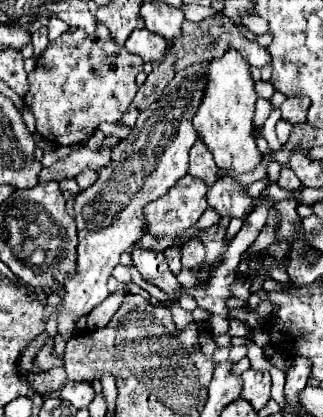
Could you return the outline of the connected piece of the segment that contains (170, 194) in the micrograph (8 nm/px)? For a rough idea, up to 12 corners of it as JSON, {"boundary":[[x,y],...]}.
{"boundary":[[186,174],[144,208],[158,240],[192,228],[206,208],[204,180]]}

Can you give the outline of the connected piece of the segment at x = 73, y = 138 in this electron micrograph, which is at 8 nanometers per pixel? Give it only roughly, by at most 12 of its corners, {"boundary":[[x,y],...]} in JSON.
{"boundary":[[104,24],[66,32],[28,74],[44,140],[82,144],[118,122],[142,60],[168,42],[142,28],[126,48]]}

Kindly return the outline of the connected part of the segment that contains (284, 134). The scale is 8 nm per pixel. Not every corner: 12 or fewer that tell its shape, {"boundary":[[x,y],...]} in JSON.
{"boundary":[[283,119],[277,122],[276,135],[282,146],[288,141],[293,124]]}

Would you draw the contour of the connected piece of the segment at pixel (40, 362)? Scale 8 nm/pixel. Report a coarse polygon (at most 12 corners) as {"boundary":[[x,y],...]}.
{"boundary":[[54,337],[38,351],[33,372],[63,366],[63,358],[51,353]]}

